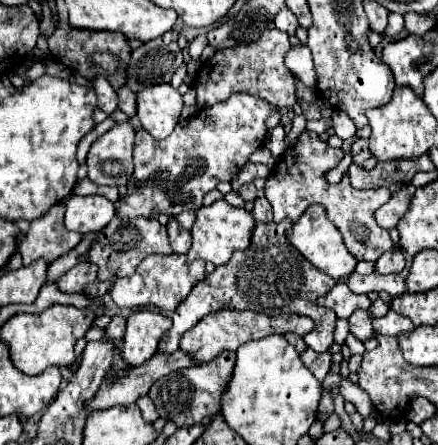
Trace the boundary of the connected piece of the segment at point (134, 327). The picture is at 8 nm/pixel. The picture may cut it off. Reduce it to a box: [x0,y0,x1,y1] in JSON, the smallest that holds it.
[119,309,173,367]

